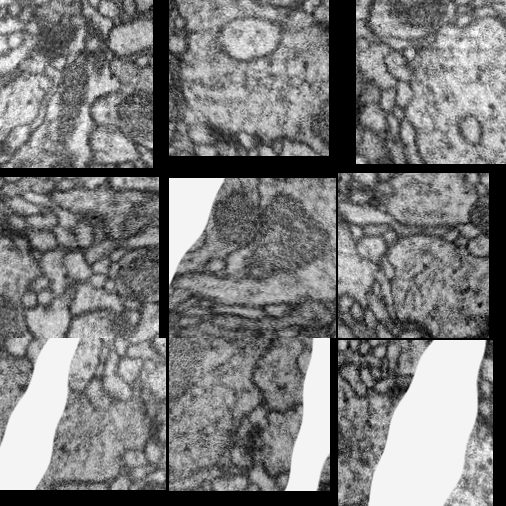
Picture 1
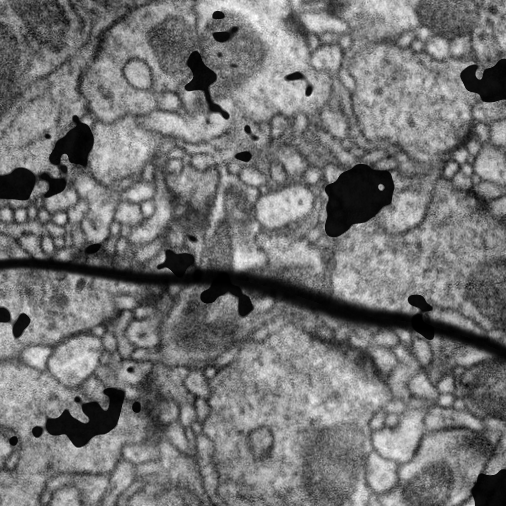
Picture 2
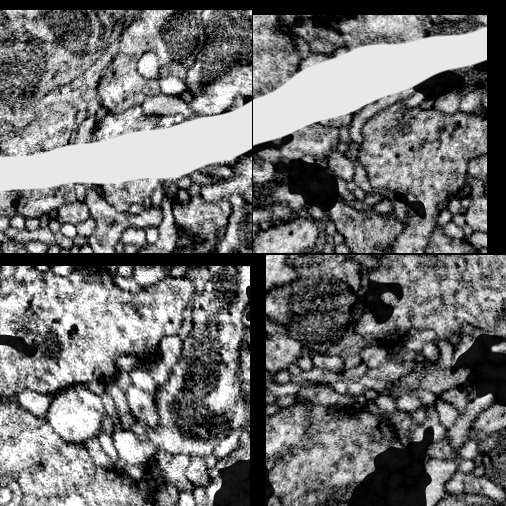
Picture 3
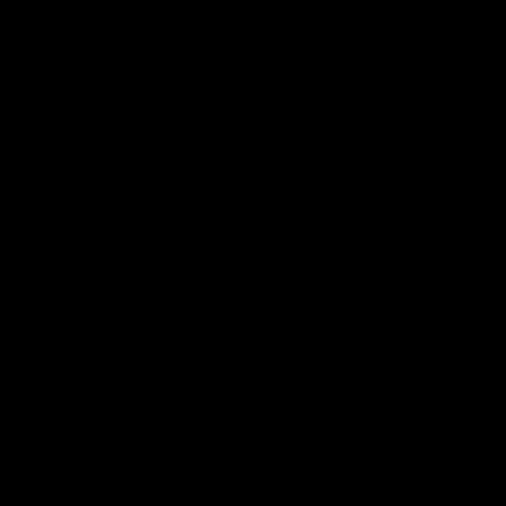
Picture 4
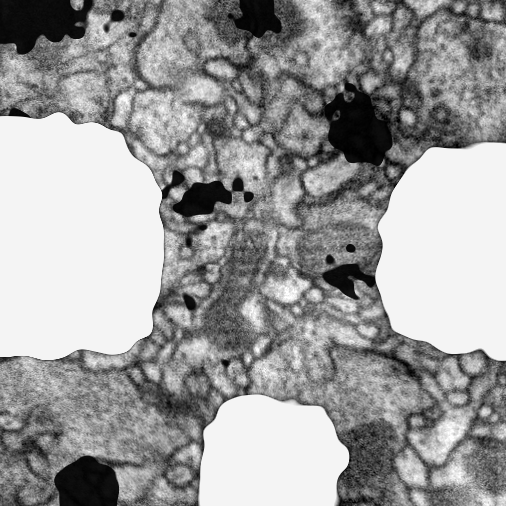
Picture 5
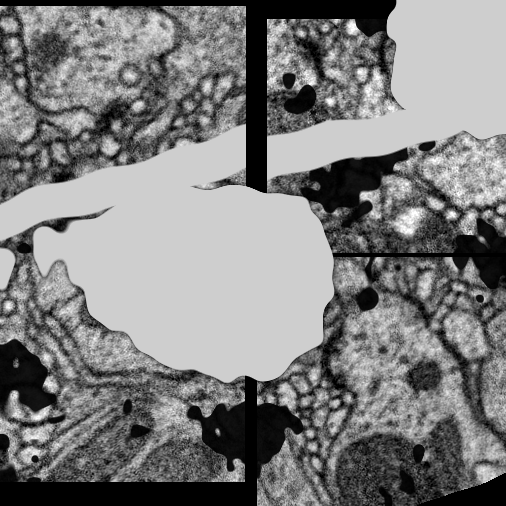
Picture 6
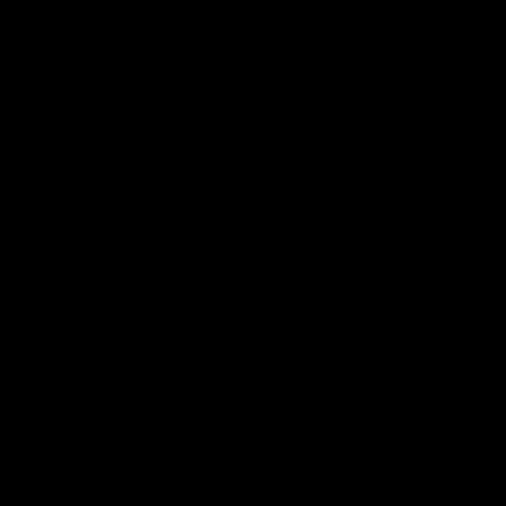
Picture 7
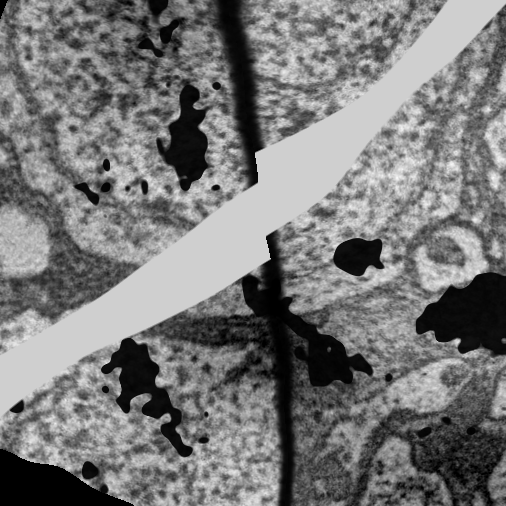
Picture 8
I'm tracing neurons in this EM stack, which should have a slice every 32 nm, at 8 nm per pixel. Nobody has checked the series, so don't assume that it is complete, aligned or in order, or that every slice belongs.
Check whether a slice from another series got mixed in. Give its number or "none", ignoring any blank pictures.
8

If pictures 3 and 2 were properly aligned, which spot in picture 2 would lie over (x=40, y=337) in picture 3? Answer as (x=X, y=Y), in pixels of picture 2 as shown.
(x=47, y=296)

